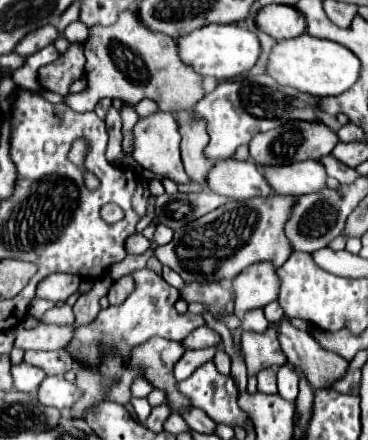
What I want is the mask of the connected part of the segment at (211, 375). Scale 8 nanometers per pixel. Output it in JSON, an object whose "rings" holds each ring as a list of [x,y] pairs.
{"rings":[[[213,361],[203,363],[197,371],[177,383],[181,395],[191,397],[191,405],[203,409],[215,423],[239,423],[245,421],[245,411],[238,405],[239,392],[233,378],[221,375]]]}

